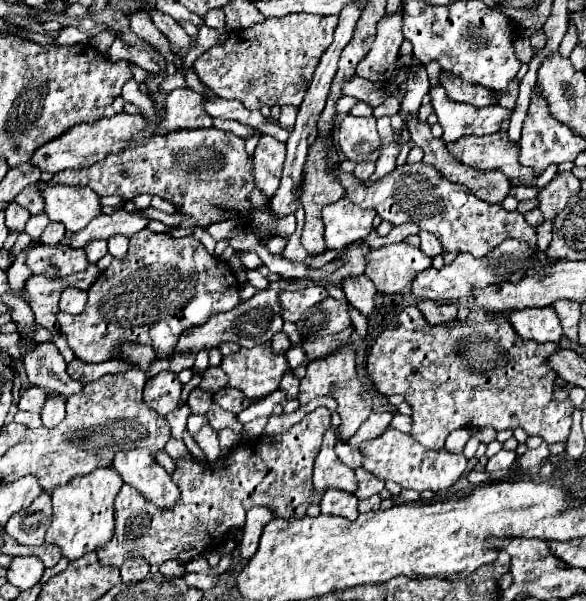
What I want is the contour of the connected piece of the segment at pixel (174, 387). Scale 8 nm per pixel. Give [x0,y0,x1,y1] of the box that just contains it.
[144,370,182,416]

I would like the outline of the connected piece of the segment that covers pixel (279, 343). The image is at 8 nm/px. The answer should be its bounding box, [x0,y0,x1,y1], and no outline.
[272,332,292,354]

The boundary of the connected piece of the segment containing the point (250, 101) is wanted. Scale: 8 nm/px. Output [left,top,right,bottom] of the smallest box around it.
[192,14,338,110]

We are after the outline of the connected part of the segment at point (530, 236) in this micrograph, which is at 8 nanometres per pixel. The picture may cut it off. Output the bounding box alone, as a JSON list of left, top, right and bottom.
[338,162,536,258]

